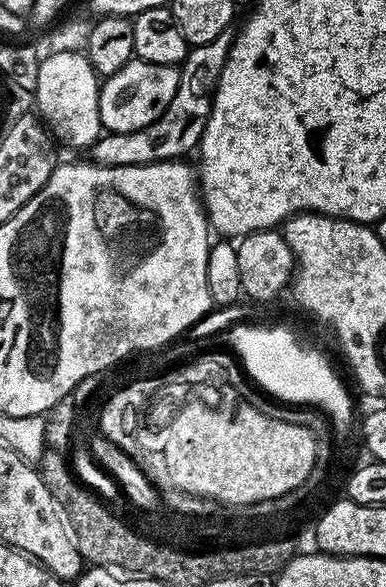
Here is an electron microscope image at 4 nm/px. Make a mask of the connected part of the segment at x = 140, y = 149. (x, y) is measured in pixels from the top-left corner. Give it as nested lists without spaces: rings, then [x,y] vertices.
[[[228,30],[217,34],[213,42],[194,45],[179,68],[177,94],[173,94],[173,102],[169,102],[167,109],[141,130],[104,131],[89,148],[90,159],[101,166],[145,166],[153,162],[178,160],[186,157],[186,152],[194,153],[199,147],[199,139],[203,137],[211,113],[211,99],[215,96],[215,87],[229,58],[233,41],[235,32]]]

